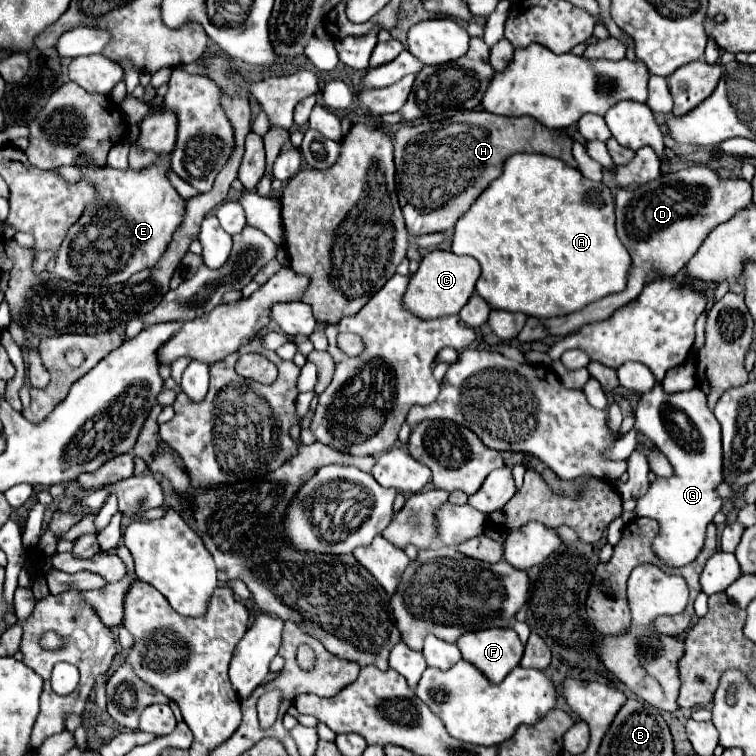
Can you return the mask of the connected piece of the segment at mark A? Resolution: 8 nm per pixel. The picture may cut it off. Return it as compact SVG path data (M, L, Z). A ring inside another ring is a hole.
M518 153L506 159L502 175L486 187L472 207L458 219L452 253L472 255L482 267L476 293L492 307L550 319L574 313L626 287L630 255L614 229L614 199L604 183L586 179L578 169L546 155Z

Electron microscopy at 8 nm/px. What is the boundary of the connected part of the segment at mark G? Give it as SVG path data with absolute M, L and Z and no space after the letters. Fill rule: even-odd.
M656 385L650 393L642 395L636 407L636 425L638 431L642 431L670 461L674 467L672 477L656 477L656 481L650 483L646 495L638 499L636 513L638 517L650 517L656 519L660 525L658 535L652 539L652 551L654 555L664 561L670 567L684 567L692 563L700 549L704 547L706 539L706 525L712 521L712 517L720 511L722 499L716 493L716 487L724 481L722 479L722 437L720 437L720 423L716 421L714 413L706 405L706 395L702 395L702 389L690 389L682 393L664 393L662 385ZM670 409L684 411L688 419L694 423L702 437L702 451L690 451L686 453L668 433L666 429L666 417L670 415Z

